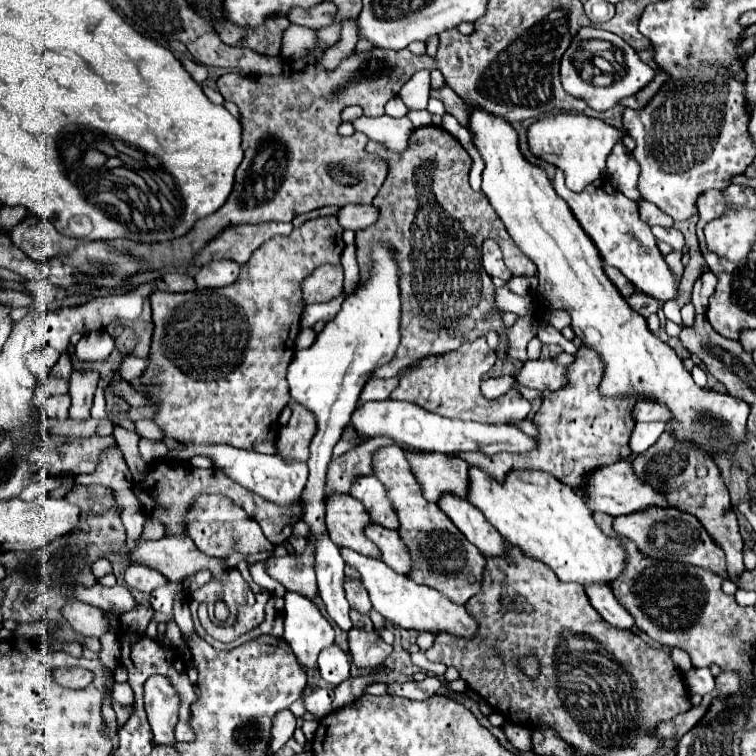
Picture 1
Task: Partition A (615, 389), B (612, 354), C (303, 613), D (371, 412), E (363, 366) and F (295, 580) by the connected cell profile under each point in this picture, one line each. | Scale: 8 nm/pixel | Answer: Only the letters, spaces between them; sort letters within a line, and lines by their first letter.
A B
C
D
E
F

